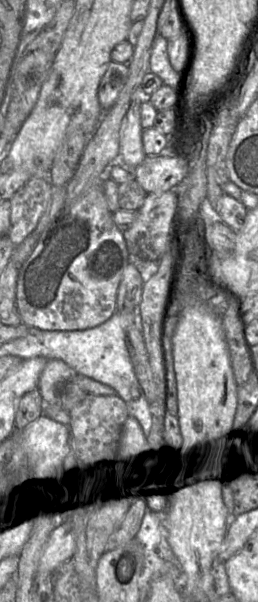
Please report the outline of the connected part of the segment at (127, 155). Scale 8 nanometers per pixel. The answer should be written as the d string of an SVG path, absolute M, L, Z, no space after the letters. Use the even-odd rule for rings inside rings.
M141 86L134 91L120 128L121 160L125 166L132 169L135 169L147 157L142 141L144 128L141 125L140 102L149 98L150 96L146 95Z

